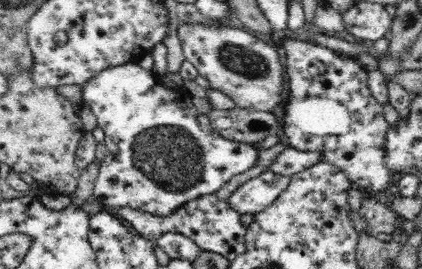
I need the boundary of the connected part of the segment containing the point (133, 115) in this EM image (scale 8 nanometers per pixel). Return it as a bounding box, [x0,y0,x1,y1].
[82,63,258,216]

